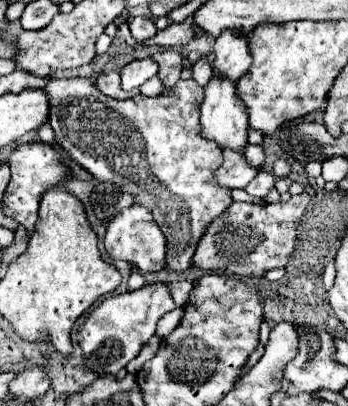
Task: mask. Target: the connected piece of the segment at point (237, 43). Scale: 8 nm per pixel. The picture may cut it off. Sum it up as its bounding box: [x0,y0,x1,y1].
[214,32,252,82]

